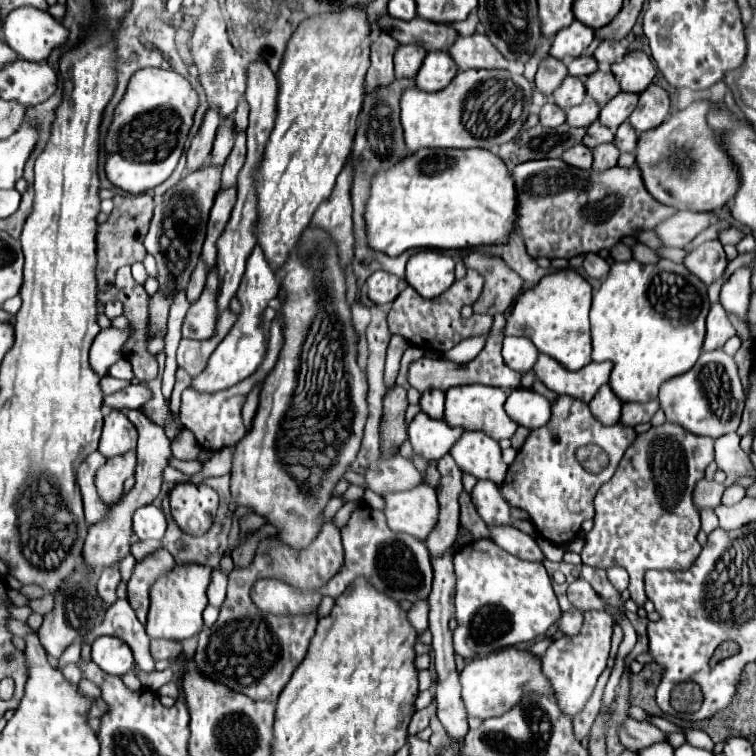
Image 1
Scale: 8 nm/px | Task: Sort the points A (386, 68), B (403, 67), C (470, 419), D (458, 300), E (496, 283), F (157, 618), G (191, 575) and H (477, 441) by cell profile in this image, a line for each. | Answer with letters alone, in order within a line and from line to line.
A
B
C
D
E
F G
H

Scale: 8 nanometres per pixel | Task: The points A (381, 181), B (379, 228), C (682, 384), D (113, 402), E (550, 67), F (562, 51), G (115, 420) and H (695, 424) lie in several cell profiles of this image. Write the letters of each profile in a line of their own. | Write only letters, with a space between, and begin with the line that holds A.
A B
C H
D
E
F
G

